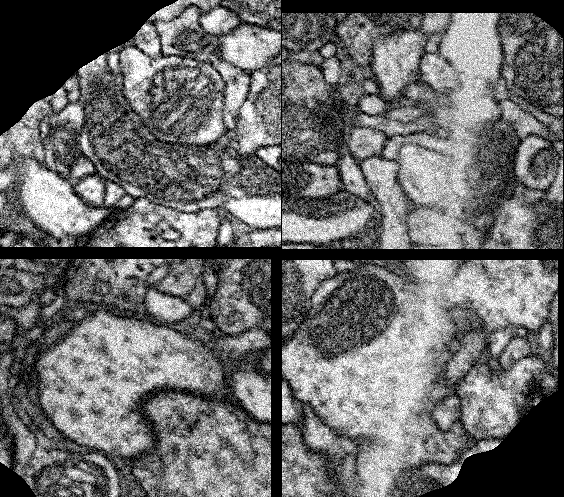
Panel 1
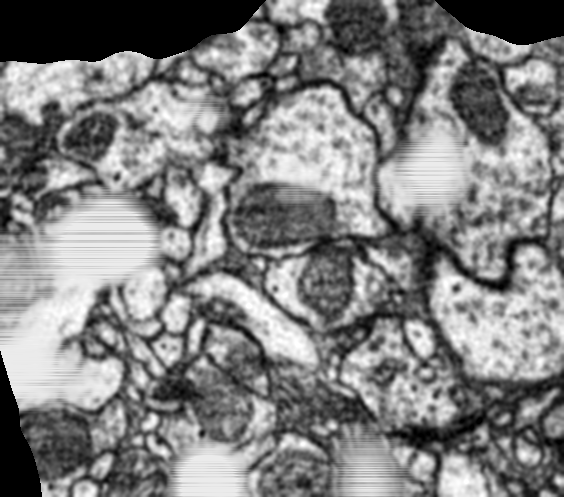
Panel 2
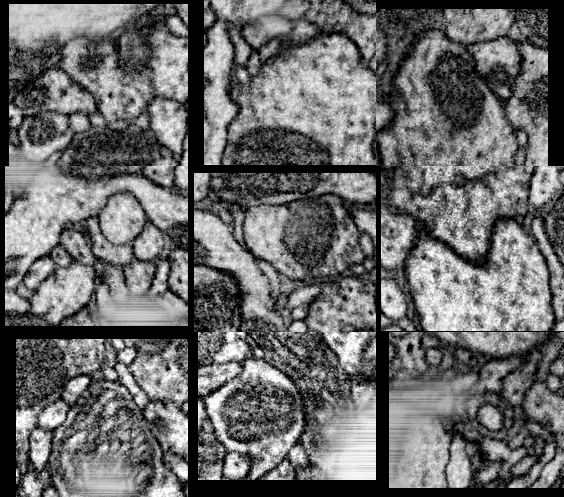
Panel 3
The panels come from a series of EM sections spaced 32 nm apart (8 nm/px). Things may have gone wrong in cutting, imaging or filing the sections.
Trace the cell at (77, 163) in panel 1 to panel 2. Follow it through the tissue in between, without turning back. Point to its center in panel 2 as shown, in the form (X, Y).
(411, 490)

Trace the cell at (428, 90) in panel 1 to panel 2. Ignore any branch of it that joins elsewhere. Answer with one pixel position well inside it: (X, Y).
(93, 346)

